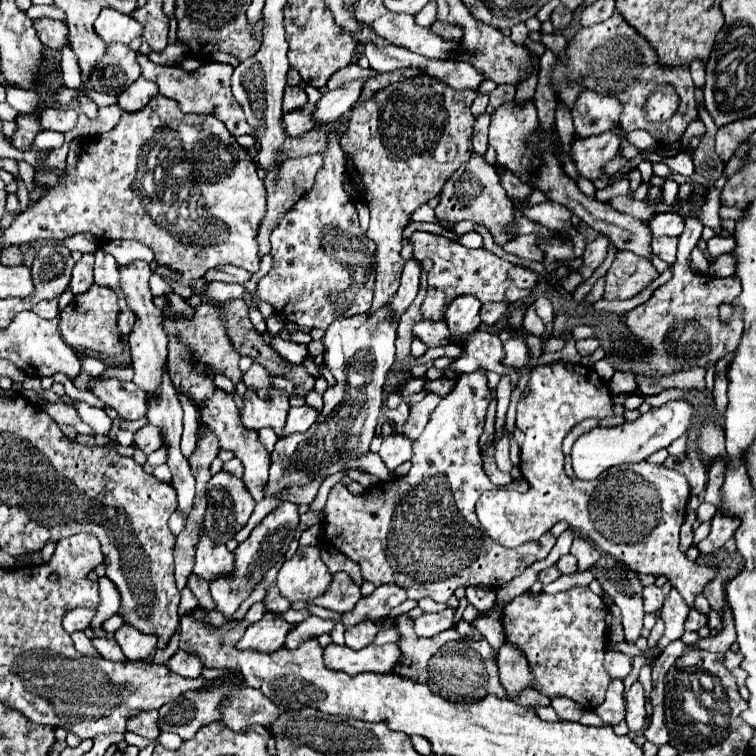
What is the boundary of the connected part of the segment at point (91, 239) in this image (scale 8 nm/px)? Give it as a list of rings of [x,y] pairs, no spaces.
[[[76,233],[70,239],[64,239],[64,245],[70,251],[80,251],[80,253],[94,253],[98,249],[98,239],[92,233]]]

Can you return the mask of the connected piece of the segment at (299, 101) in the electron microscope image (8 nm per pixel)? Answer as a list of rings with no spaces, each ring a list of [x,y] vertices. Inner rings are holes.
[[[286,85],[286,89],[284,89],[284,103],[282,103],[284,111],[302,109],[306,105],[306,101],[308,101],[308,97],[306,97],[304,89],[300,89],[298,85]]]

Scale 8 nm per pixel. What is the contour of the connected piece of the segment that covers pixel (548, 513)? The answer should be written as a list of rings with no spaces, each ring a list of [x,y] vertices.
[[[564,361],[536,365],[532,369],[528,387],[530,391],[516,405],[516,427],[526,435],[522,445],[520,471],[524,479],[530,483],[530,489],[526,493],[519,493],[505,488],[495,488],[482,493],[482,497],[476,503],[476,515],[488,537],[492,537],[492,541],[504,547],[520,547],[528,541],[540,539],[544,533],[552,529],[554,523],[566,521],[574,533],[582,531],[584,539],[598,545],[598,549],[604,555],[616,557],[632,571],[648,573],[656,577],[666,575],[672,587],[676,587],[684,597],[684,601],[692,607],[694,595],[700,593],[706,587],[706,583],[716,576],[716,570],[714,563],[709,566],[699,565],[695,561],[690,561],[678,549],[678,533],[684,523],[686,505],[690,497],[688,479],[682,473],[676,473],[676,469],[668,469],[664,465],[652,465],[648,461],[616,465],[612,469],[606,469],[600,477],[596,477],[596,481],[580,481],[576,477],[568,477],[564,473],[564,453],[562,453],[564,437],[576,423],[588,417],[594,419],[612,417],[614,415],[612,393],[592,367],[580,363],[564,363]]]

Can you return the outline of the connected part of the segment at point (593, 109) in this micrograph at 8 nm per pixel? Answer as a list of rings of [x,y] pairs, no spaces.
[[[584,89],[572,105],[576,135],[592,137],[604,131],[618,129],[622,139],[626,139],[626,133],[618,125],[620,113],[622,113],[622,107],[620,107],[620,101],[616,101],[616,97],[596,93],[594,89]]]

